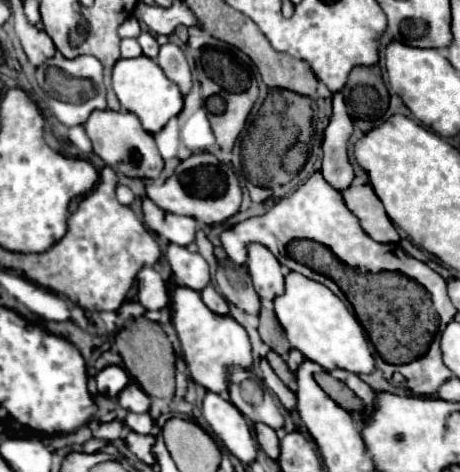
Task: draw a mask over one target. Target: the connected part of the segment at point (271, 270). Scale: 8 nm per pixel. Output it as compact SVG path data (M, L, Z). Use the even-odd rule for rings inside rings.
M250 243L246 267L252 277L254 289L262 299L272 301L276 295L284 293L284 269L270 253L270 249L260 243Z

